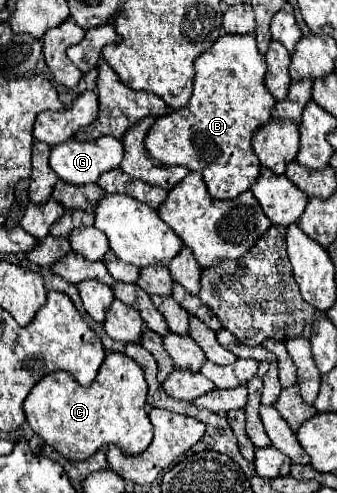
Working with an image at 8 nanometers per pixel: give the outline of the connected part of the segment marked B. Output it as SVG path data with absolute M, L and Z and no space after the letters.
M222 35L194 61L194 91L186 107L158 117L144 145L152 159L200 171L208 193L216 199L234 199L258 179L260 163L252 149L254 133L272 119L276 99L264 85L266 59L256 49L256 37Z

